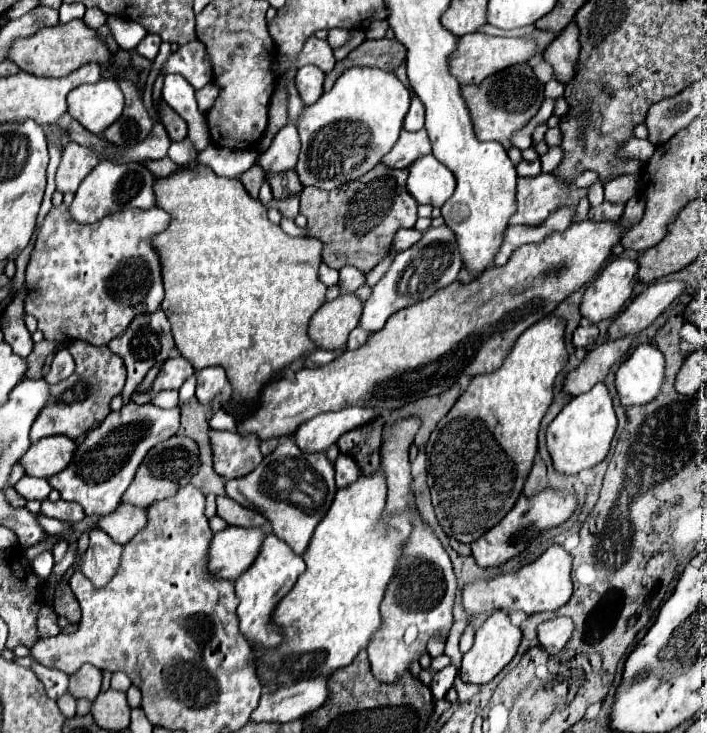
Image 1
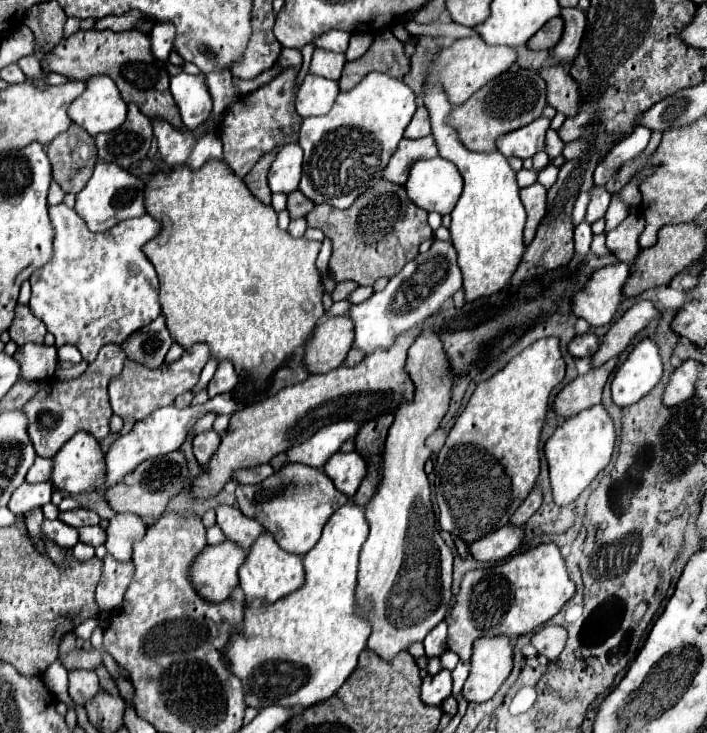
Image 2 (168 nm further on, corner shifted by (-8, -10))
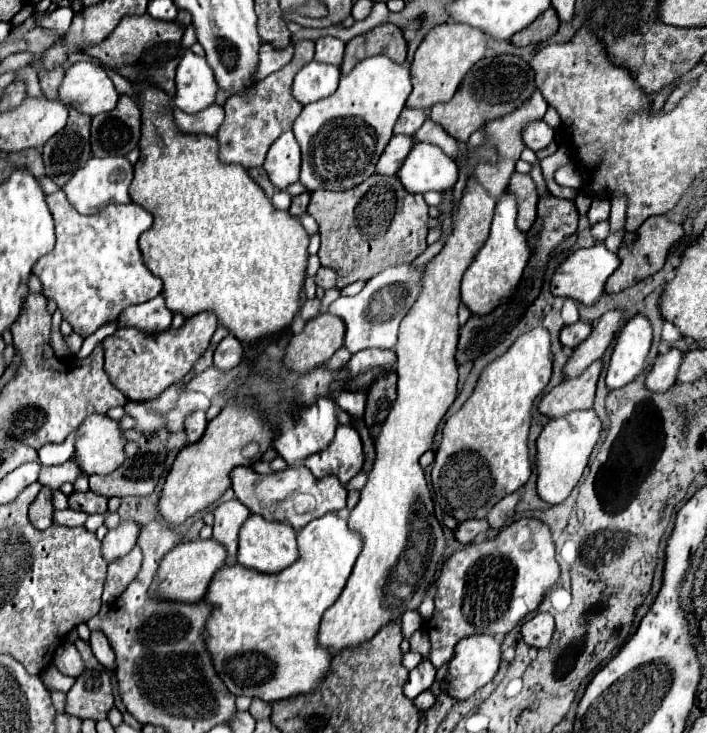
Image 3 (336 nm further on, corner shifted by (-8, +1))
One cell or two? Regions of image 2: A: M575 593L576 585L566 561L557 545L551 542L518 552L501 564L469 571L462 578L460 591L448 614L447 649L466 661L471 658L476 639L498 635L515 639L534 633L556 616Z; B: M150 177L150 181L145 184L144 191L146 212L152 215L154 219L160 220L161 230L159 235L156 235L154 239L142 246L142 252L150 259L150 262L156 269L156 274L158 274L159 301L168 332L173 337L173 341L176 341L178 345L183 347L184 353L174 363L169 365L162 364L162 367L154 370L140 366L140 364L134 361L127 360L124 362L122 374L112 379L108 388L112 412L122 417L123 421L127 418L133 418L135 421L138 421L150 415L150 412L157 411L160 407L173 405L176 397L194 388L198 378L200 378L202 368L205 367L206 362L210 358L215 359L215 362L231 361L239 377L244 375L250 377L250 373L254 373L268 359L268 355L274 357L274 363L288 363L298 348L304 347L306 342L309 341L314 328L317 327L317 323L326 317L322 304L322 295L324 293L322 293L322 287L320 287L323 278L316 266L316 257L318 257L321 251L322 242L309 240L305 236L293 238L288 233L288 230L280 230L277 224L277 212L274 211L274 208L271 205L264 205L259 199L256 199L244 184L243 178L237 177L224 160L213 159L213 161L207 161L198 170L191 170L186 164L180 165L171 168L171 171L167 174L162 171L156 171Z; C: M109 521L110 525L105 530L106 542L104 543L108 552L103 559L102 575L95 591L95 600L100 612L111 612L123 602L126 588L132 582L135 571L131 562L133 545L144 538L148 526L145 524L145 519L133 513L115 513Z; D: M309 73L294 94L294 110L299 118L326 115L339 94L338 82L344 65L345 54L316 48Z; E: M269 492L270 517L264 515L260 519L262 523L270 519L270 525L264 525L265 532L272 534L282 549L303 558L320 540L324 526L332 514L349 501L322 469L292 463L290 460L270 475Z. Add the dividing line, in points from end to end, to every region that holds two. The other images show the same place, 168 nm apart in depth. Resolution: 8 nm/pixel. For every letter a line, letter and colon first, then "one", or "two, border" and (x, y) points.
A: one
B: two, border (184, 352), (198, 342), (203, 342), (208, 347), (211, 357)
C: two, border (107, 554), (109, 553), (121, 561), (130, 561)
D: two, border (309, 73), (325, 76), (336, 81)
E: one

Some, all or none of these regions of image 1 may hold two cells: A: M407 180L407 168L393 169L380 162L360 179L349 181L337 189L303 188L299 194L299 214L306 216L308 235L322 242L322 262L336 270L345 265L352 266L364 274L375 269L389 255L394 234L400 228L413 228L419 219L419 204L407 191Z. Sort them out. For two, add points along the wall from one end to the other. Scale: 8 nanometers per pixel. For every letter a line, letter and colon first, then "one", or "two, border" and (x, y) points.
A: one

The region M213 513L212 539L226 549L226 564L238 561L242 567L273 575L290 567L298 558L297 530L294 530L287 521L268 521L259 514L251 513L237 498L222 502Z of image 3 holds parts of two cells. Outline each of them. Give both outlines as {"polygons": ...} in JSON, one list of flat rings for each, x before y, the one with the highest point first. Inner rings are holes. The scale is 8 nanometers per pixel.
{"polygons":[[[234,498,228,502,222,502,213,513,212,539,226,549,226,564,234,564,237,561,240,527,250,516,251,511,243,506,240,500]],[[251,513,240,527,237,561,242,567,253,568,267,575,278,573,290,567,298,558,296,535,297,530,287,521,268,521,259,514]]]}

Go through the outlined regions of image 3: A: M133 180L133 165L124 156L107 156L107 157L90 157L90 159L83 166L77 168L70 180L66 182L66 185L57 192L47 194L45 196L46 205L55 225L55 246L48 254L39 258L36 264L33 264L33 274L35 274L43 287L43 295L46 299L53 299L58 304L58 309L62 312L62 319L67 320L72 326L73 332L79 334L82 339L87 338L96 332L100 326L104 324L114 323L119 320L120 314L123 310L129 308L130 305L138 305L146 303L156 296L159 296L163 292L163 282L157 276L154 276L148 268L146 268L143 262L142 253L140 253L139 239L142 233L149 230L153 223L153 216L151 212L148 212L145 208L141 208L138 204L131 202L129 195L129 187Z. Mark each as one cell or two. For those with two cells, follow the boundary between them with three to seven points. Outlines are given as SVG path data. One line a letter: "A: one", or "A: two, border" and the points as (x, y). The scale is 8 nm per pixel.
A: two, border (62, 188), (67, 199), (82, 214), (92, 214), (108, 203), (130, 202)

